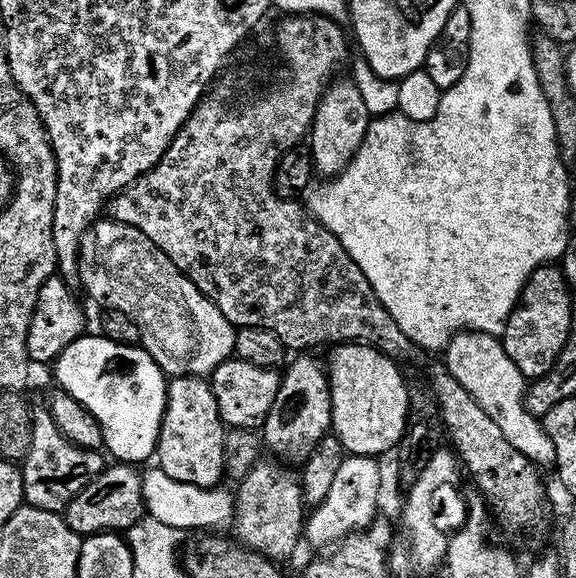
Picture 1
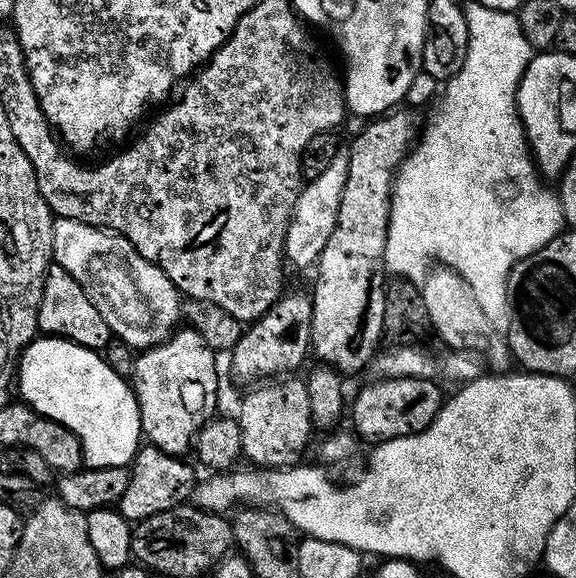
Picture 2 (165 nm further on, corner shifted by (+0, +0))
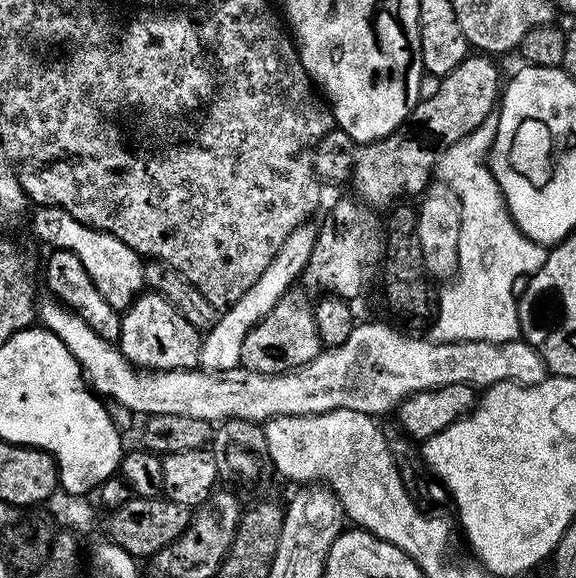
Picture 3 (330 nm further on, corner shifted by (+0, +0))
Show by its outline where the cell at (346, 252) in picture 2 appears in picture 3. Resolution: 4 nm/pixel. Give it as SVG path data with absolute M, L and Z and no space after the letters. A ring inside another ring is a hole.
M469 54L453 72L442 77L438 94L434 94L434 98L421 100L396 131L372 144L363 145L357 151L350 188L357 192L353 193L363 203L373 209L384 207L387 209L393 201L400 198L395 196L402 195L407 188L412 188L415 184L427 185L433 179L436 165L440 163L441 152L445 152L447 148L454 146L454 142L473 132L488 115L493 113L502 92L502 79L500 80L499 66L492 60L495 59L488 54Z

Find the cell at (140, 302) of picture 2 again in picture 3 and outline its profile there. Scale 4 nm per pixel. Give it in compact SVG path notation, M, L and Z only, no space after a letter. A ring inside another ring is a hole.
M45 204L35 209L32 216L32 232L40 240L45 240L49 249L68 248L78 254L78 262L86 266L86 274L90 274L90 282L98 286L98 294L110 302L118 310L129 308L133 300L145 291L143 278L145 261L126 242L122 242L111 232L103 232L101 228L92 228L74 219L66 210L57 204Z

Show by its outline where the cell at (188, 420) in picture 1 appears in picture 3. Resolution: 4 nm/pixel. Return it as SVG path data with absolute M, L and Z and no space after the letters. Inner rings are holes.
M151 290L133 300L120 317L118 347L140 370L192 370L200 362L202 336L164 296Z

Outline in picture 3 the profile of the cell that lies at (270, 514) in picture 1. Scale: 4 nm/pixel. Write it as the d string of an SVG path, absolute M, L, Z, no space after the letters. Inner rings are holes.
M289 290L264 318L252 327L250 334L242 342L240 367L266 374L281 376L283 372L294 372L306 366L322 351L322 345L316 329L316 314L313 305L303 296L303 291Z

